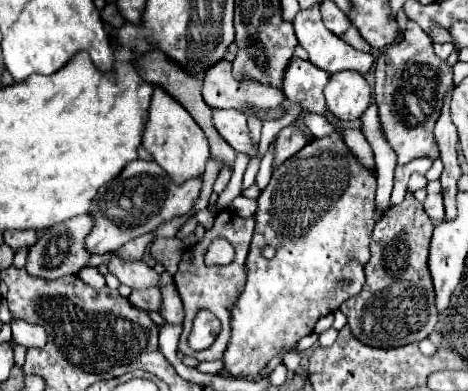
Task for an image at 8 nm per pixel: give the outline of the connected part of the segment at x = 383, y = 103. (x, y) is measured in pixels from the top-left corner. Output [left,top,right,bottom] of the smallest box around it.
[374,21,450,165]

